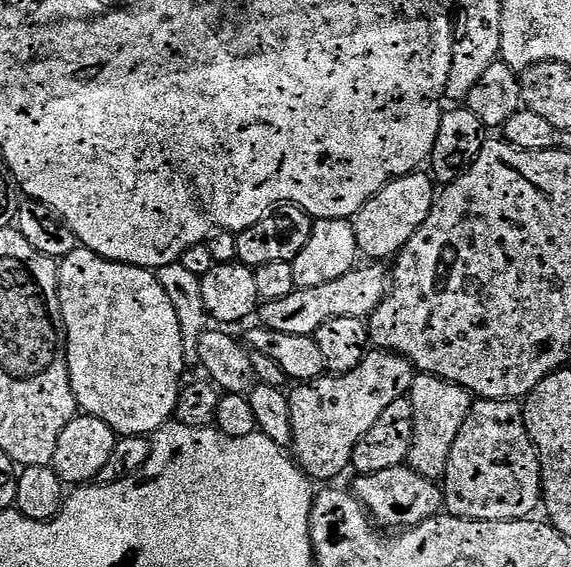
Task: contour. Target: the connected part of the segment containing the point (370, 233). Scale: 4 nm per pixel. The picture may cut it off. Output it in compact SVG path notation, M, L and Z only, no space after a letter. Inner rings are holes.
M417 171L391 181L353 218L353 237L357 250L370 261L386 261L388 257L397 256L426 221L435 196L436 185L427 172Z

